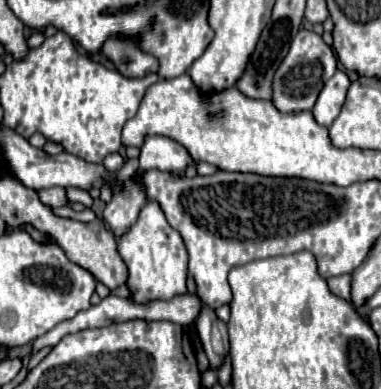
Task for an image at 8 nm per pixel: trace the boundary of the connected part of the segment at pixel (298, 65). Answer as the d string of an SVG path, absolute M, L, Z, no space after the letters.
M299 30L291 42L289 54L285 56L283 64L279 64L273 80L273 104L281 112L297 112L297 110L311 110L323 84L335 74L337 58L331 46L323 42L319 34L313 30Z

